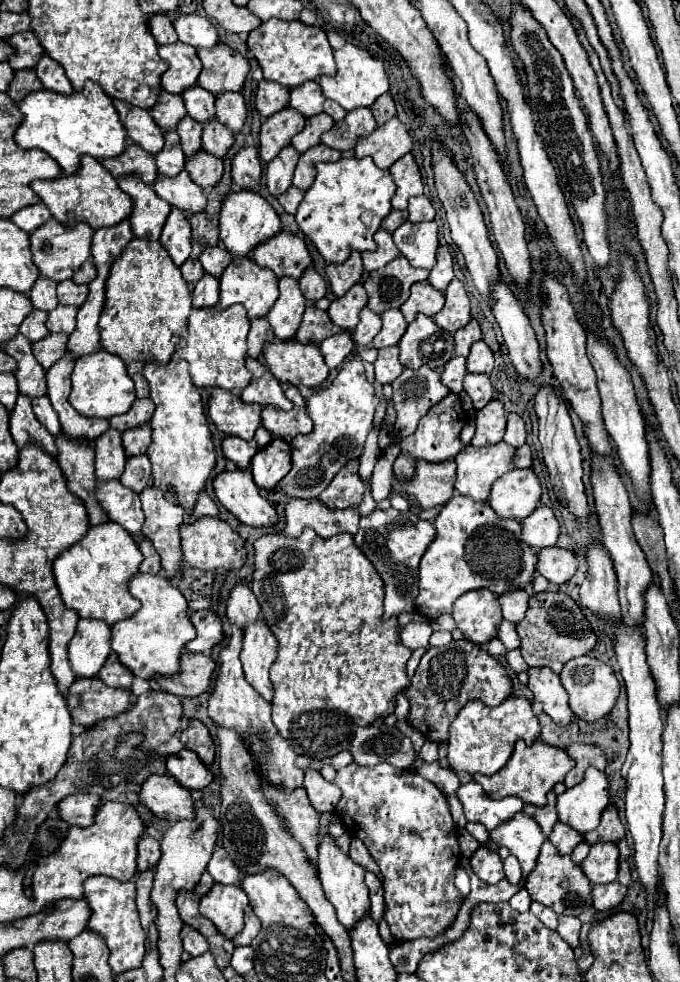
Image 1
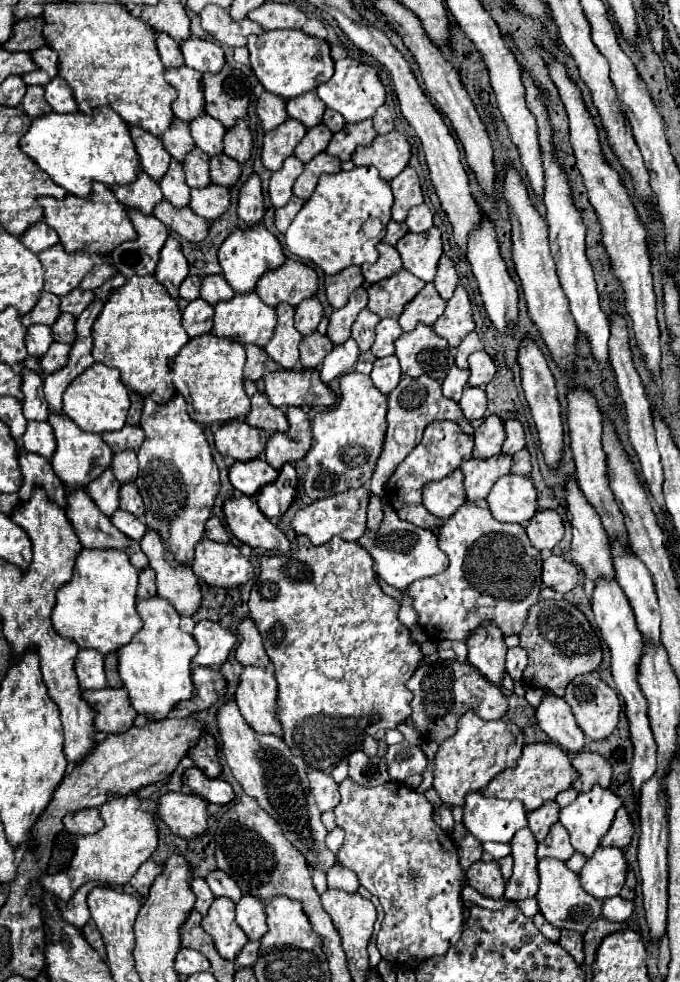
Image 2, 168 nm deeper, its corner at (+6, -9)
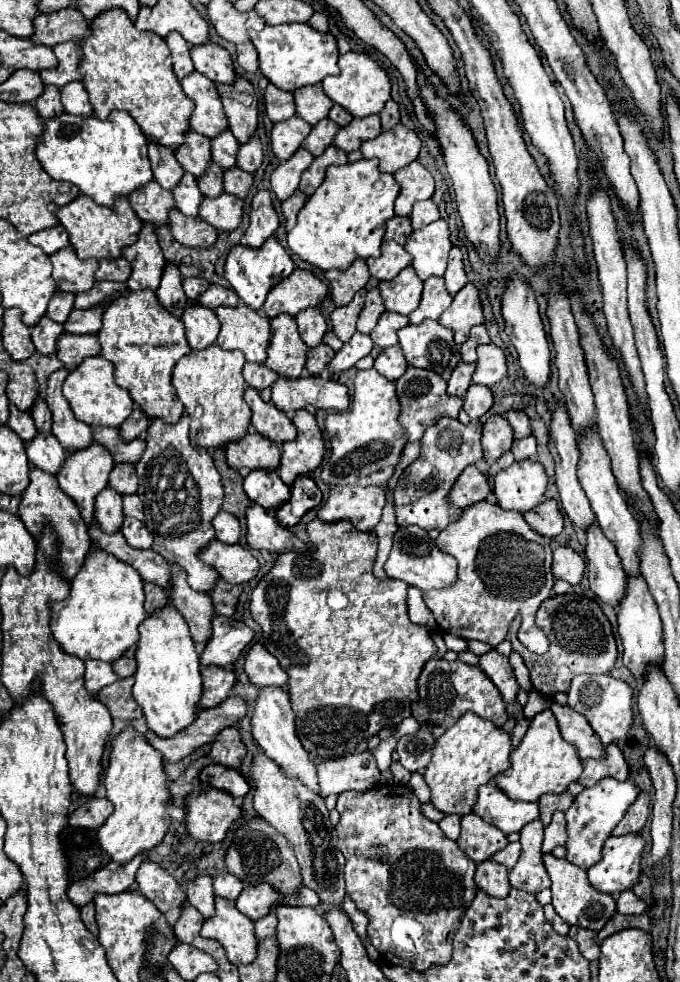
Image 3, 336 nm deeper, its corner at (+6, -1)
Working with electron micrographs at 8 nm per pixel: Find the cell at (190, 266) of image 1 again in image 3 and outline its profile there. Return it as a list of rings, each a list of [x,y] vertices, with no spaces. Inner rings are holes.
[[[188,278],[188,280],[182,280],[182,286],[184,286],[184,292],[190,300],[196,300],[202,292],[208,290],[208,282],[204,282],[204,278]]]

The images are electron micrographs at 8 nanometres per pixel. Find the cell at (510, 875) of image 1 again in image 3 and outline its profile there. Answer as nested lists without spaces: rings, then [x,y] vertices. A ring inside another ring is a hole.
[[[510,842],[504,850],[496,852],[496,854],[492,856],[492,860],[494,860],[494,862],[504,864],[504,866],[510,870],[510,868],[514,868],[514,864],[516,864],[518,856],[520,856],[520,842]]]

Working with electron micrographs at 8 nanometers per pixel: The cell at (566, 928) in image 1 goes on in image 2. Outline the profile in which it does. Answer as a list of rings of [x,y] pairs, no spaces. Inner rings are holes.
[[[562,930],[558,944],[560,944],[564,950],[568,950],[568,954],[572,954],[572,958],[574,958],[578,964],[582,964],[582,960],[584,960],[584,950],[582,950],[582,936],[580,936],[580,934],[576,934],[576,932],[572,932],[572,930]]]

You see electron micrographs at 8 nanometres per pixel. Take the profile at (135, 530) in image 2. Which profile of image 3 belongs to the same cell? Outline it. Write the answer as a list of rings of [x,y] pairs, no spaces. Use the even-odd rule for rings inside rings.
[[[124,518],[122,536],[132,548],[152,548],[152,534],[148,534],[146,526],[136,518]]]

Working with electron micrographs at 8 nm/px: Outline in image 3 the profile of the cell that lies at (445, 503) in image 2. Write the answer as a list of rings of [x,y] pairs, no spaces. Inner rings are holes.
[[[468,466],[460,478],[456,480],[456,486],[452,488],[452,494],[448,496],[448,500],[460,508],[468,508],[474,502],[486,500],[486,496],[490,494],[490,484],[488,484],[488,476],[482,474],[476,466]]]

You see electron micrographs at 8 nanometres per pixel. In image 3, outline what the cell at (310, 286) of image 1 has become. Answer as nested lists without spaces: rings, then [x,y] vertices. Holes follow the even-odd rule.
[[[302,310],[296,316],[296,324],[298,324],[298,332],[300,338],[306,342],[308,348],[316,348],[322,344],[322,338],[328,330],[324,316],[320,314],[320,310]]]

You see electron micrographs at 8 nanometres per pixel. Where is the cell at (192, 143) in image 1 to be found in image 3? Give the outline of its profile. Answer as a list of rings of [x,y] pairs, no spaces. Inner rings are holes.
[[[212,162],[210,168],[206,170],[206,176],[198,180],[198,186],[206,198],[216,198],[216,196],[220,196],[220,192],[224,192],[222,170],[216,166],[216,162]]]

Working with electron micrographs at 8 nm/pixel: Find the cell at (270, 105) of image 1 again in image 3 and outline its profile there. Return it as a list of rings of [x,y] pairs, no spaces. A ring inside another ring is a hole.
[[[268,84],[266,92],[264,92],[264,102],[266,102],[266,114],[272,122],[280,122],[280,120],[288,120],[296,114],[296,106],[294,106],[294,94],[292,92],[284,92],[280,88],[276,88],[274,84]]]

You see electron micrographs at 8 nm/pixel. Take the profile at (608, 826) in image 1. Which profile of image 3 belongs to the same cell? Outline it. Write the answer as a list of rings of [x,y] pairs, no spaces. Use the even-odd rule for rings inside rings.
[[[642,792],[636,802],[628,808],[626,816],[620,820],[620,824],[616,826],[616,830],[612,832],[614,836],[622,836],[622,834],[630,834],[630,832],[640,832],[648,820],[650,814],[650,794]]]

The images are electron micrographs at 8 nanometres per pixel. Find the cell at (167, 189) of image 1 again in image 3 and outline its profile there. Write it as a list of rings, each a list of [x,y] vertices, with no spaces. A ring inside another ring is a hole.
[[[172,210],[170,230],[174,238],[188,248],[210,248],[218,238],[214,226],[208,226],[208,222],[204,222],[202,218],[188,218],[178,210]]]

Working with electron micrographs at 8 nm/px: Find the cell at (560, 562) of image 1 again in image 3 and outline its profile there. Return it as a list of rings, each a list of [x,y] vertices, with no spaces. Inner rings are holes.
[[[560,546],[558,550],[554,550],[552,572],[558,580],[566,580],[570,584],[580,584],[584,570],[586,570],[586,562],[574,548]],[[562,548],[568,548],[568,550],[562,550]]]

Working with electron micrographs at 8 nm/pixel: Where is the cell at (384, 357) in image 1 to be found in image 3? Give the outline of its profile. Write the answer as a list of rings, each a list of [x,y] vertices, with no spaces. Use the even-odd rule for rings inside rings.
[[[400,344],[390,346],[390,348],[384,348],[384,350],[380,352],[380,356],[376,358],[374,368],[376,368],[382,376],[386,376],[388,380],[398,380],[398,378],[406,372],[406,368],[408,368],[408,362],[406,362],[406,358],[404,358],[404,352],[402,352]]]

